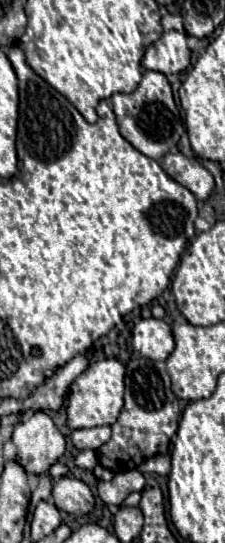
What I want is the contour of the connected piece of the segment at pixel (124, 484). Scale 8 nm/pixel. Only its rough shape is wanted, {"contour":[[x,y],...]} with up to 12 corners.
{"contour":[[124,471],[98,483],[98,495],[108,505],[142,491],[140,471]]}

